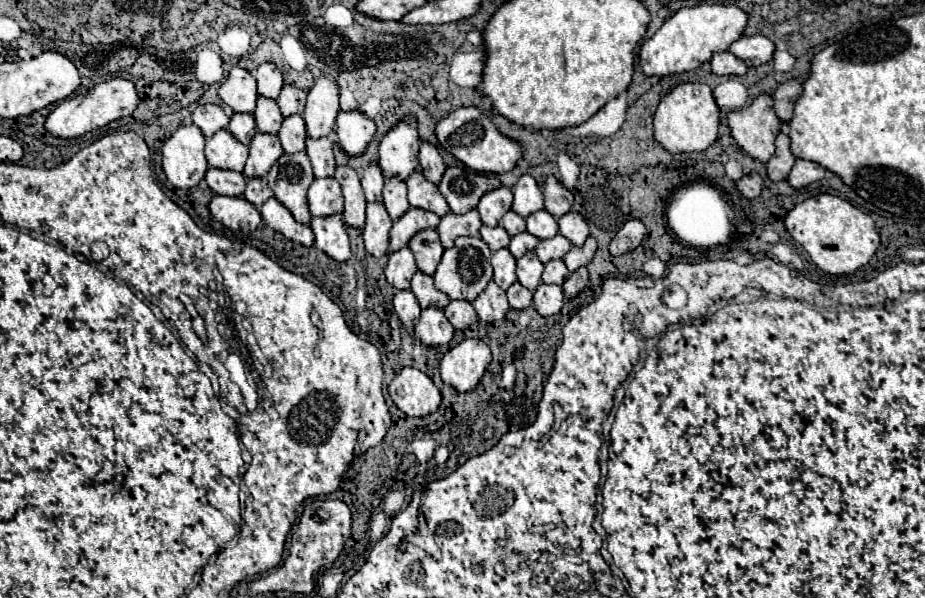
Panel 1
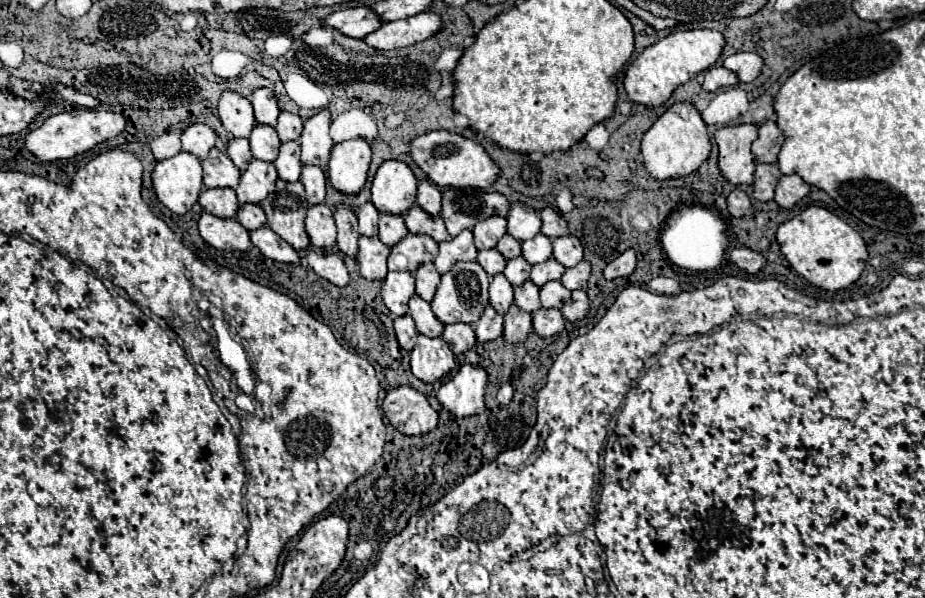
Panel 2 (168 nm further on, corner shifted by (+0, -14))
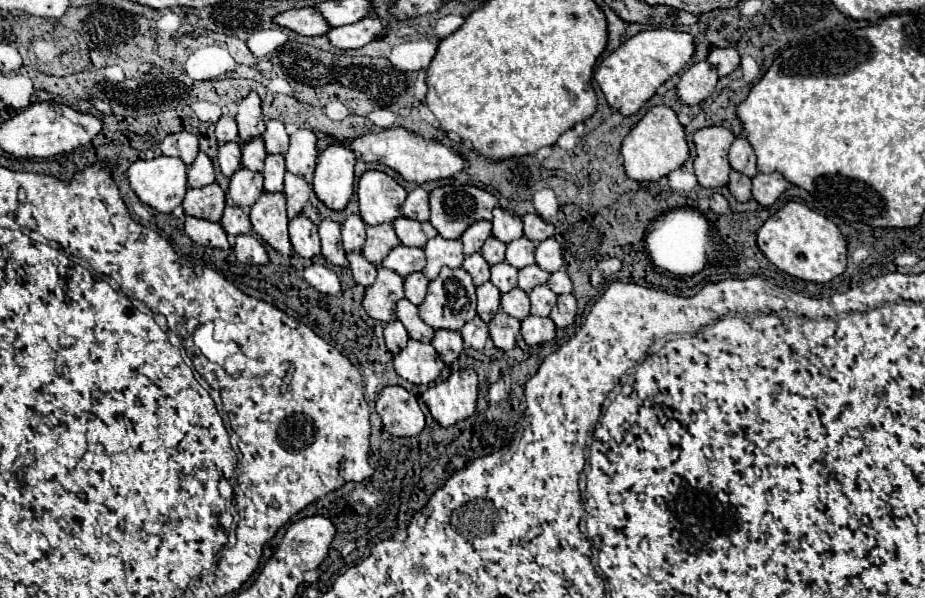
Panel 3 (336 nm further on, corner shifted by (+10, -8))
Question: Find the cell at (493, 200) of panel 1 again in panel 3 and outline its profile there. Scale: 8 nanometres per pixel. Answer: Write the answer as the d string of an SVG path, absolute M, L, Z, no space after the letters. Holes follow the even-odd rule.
M477 220L473 222L461 236L463 242L463 252L465 254L473 254L479 252L483 242L487 240L487 236L491 236L491 222L489 220Z

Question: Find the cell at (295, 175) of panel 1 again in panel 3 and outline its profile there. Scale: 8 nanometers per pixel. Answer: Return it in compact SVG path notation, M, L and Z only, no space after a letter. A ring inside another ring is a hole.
M263 192L259 200L251 206L251 224L255 232L271 244L283 256L291 254L291 240L289 240L289 218L285 210L285 194L277 192Z

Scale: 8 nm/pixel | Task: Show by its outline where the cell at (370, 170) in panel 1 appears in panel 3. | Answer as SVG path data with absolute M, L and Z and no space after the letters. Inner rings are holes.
M349 214L347 220L343 222L341 234L343 234L345 252L361 250L363 244L365 244L365 222L361 220L361 216L359 214Z

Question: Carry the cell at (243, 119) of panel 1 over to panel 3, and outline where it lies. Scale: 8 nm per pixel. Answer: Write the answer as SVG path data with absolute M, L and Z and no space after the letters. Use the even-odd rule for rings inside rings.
M237 142L219 146L219 166L225 176L231 176L241 168L241 146Z

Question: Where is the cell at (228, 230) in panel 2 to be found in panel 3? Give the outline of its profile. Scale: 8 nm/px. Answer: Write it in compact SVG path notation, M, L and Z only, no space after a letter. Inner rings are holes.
M185 216L185 232L193 242L197 242L201 246L211 246L211 248L221 248L221 250L231 248L227 242L227 232L223 230L223 226L219 222Z

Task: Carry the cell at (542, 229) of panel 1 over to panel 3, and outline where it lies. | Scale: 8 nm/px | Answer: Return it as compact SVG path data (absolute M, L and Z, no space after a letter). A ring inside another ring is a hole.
M521 236L521 238L517 238L517 240L513 240L513 242L507 244L507 256L505 256L505 260L509 264L513 264L515 268L525 268L525 266L529 266L529 264L535 262L533 252L535 252L533 240L529 240L527 236Z

